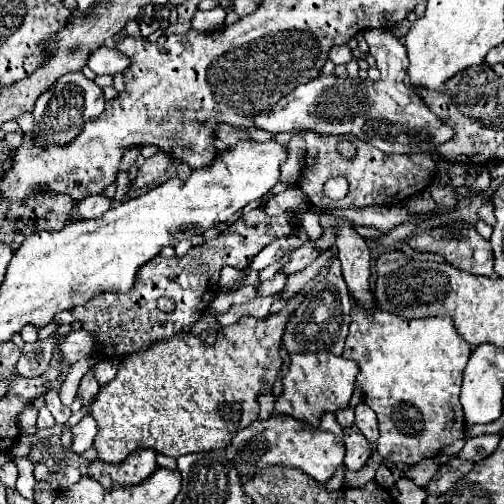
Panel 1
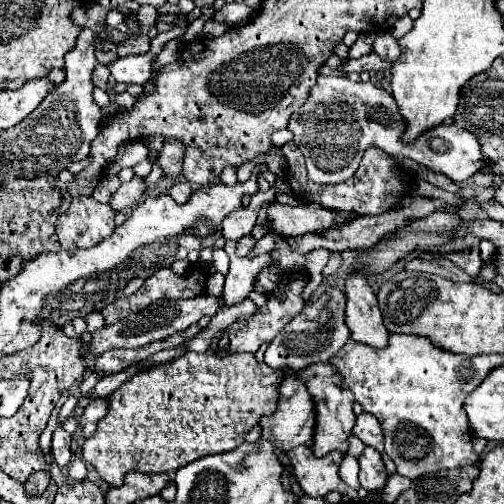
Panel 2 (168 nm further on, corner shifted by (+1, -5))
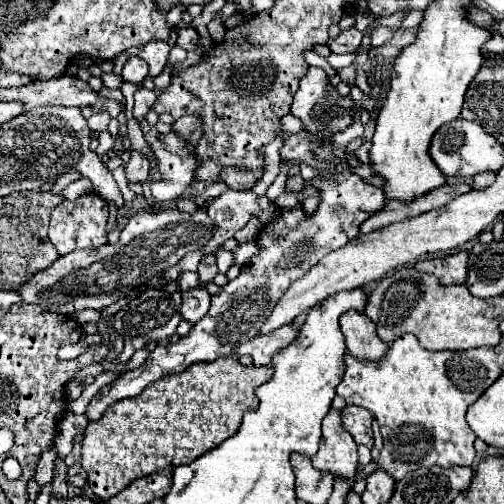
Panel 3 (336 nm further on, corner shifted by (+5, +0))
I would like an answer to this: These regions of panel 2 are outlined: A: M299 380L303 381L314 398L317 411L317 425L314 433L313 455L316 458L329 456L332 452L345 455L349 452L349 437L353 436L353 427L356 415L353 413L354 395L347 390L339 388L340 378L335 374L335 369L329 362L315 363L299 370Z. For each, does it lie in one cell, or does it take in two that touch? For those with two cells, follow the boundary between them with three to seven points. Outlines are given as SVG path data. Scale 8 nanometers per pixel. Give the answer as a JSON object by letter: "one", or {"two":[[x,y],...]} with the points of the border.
{"A":"one"}

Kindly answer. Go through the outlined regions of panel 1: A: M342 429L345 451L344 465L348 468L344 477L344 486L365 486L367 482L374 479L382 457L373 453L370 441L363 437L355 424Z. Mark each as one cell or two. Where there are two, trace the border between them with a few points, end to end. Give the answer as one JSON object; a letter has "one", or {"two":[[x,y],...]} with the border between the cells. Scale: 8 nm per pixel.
{"A":{"two":[[374,453],[358,469],[348,471]]}}

